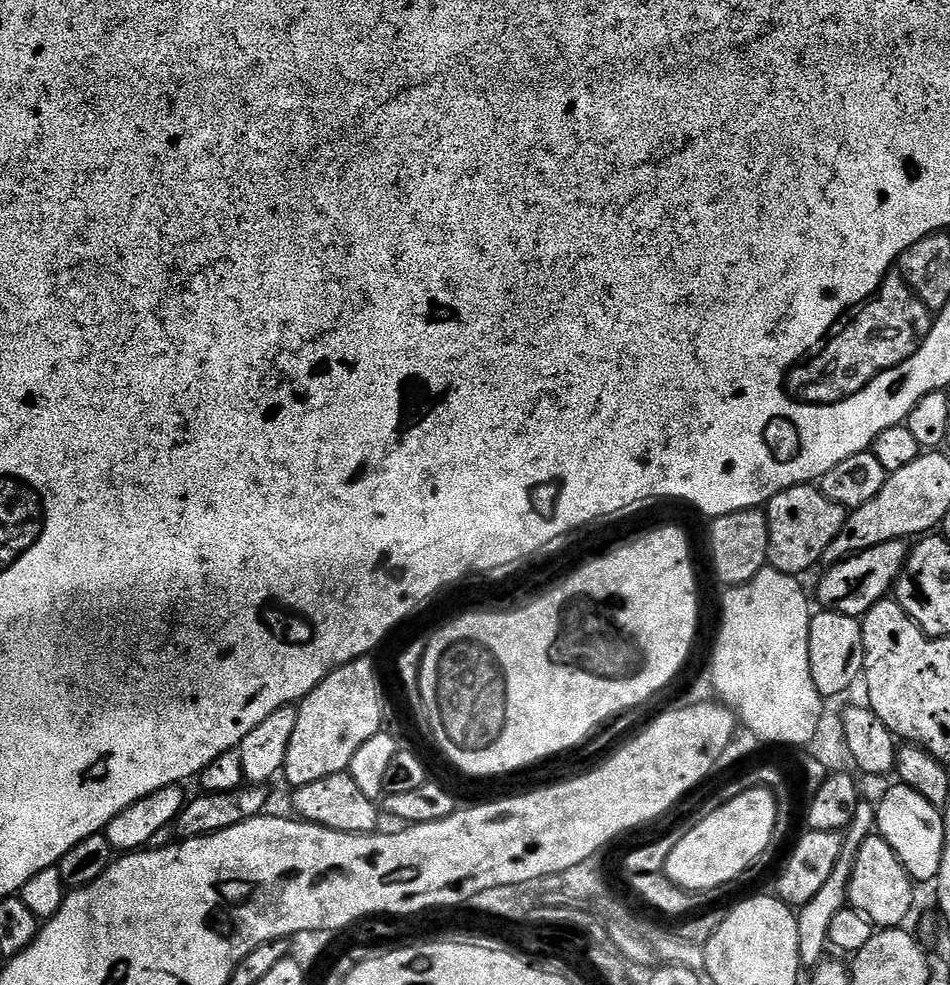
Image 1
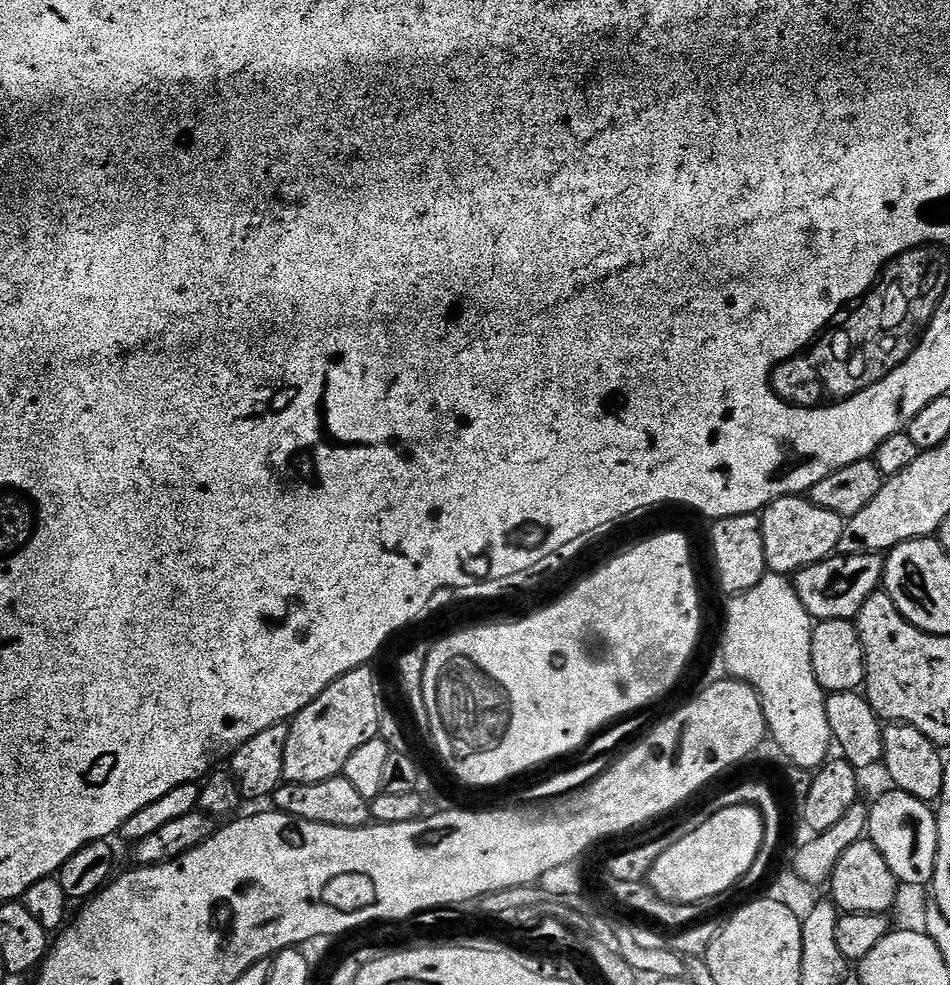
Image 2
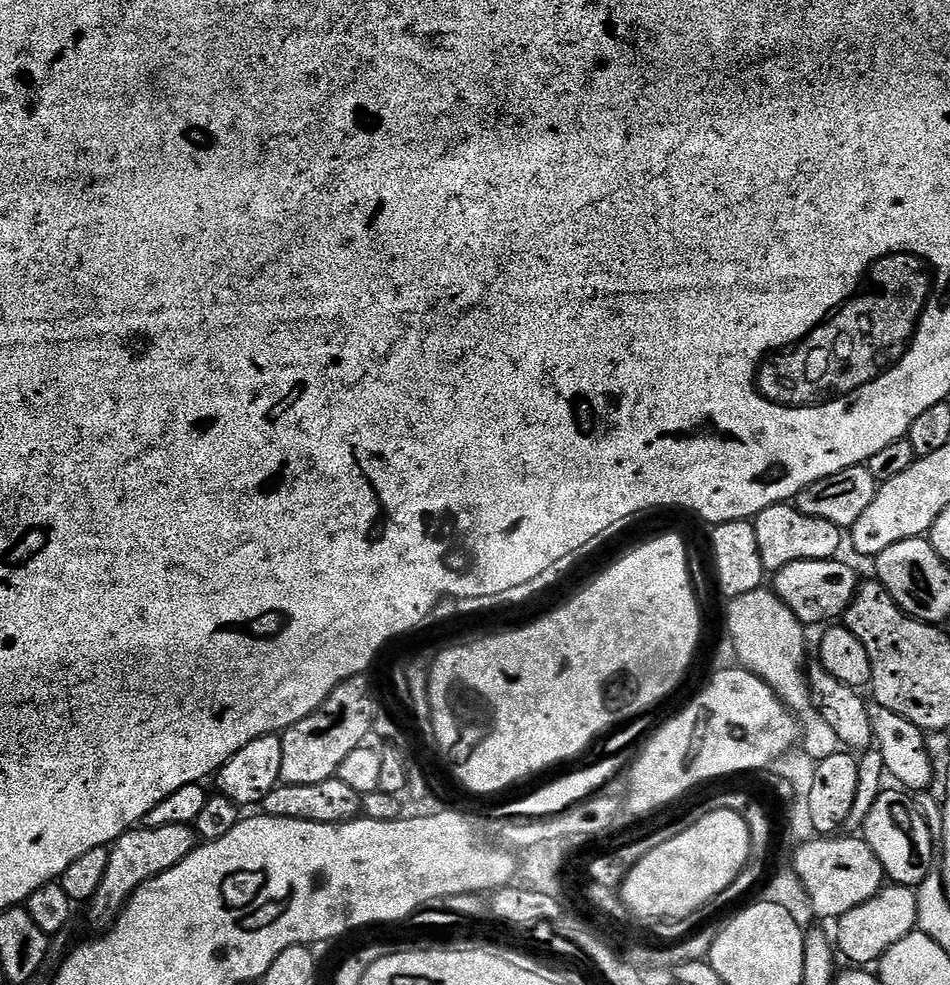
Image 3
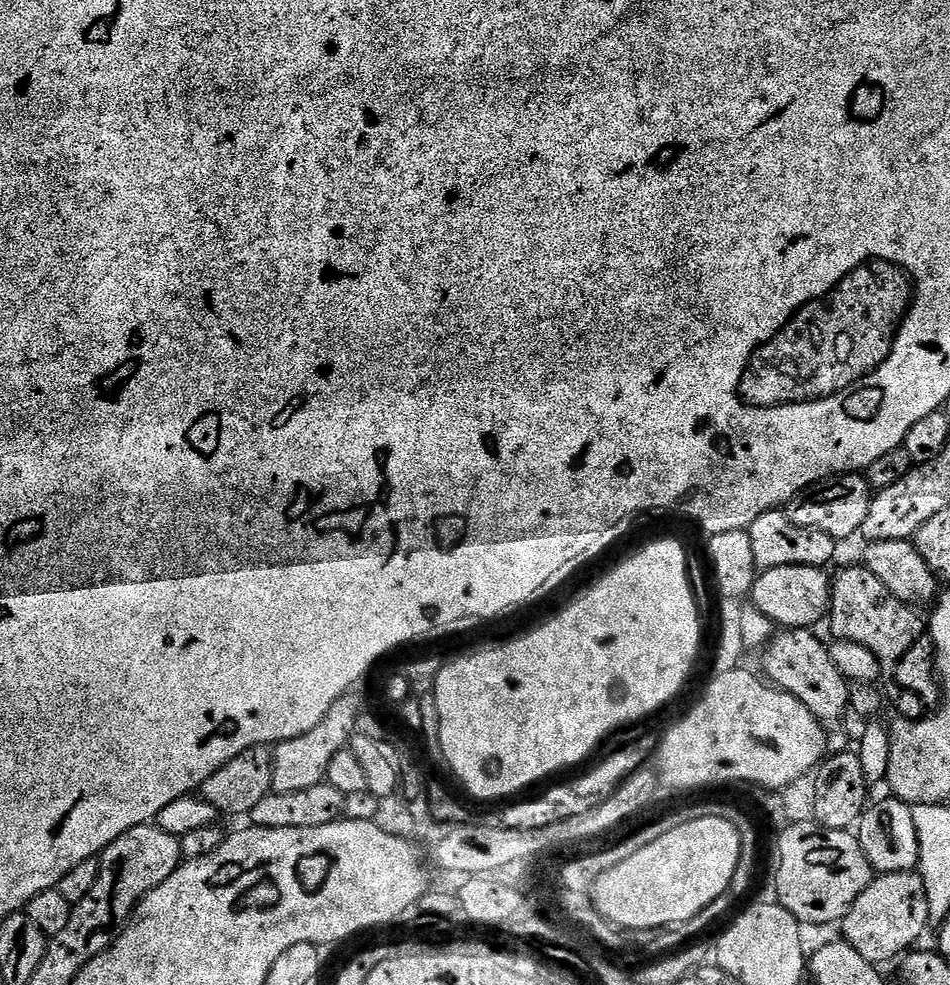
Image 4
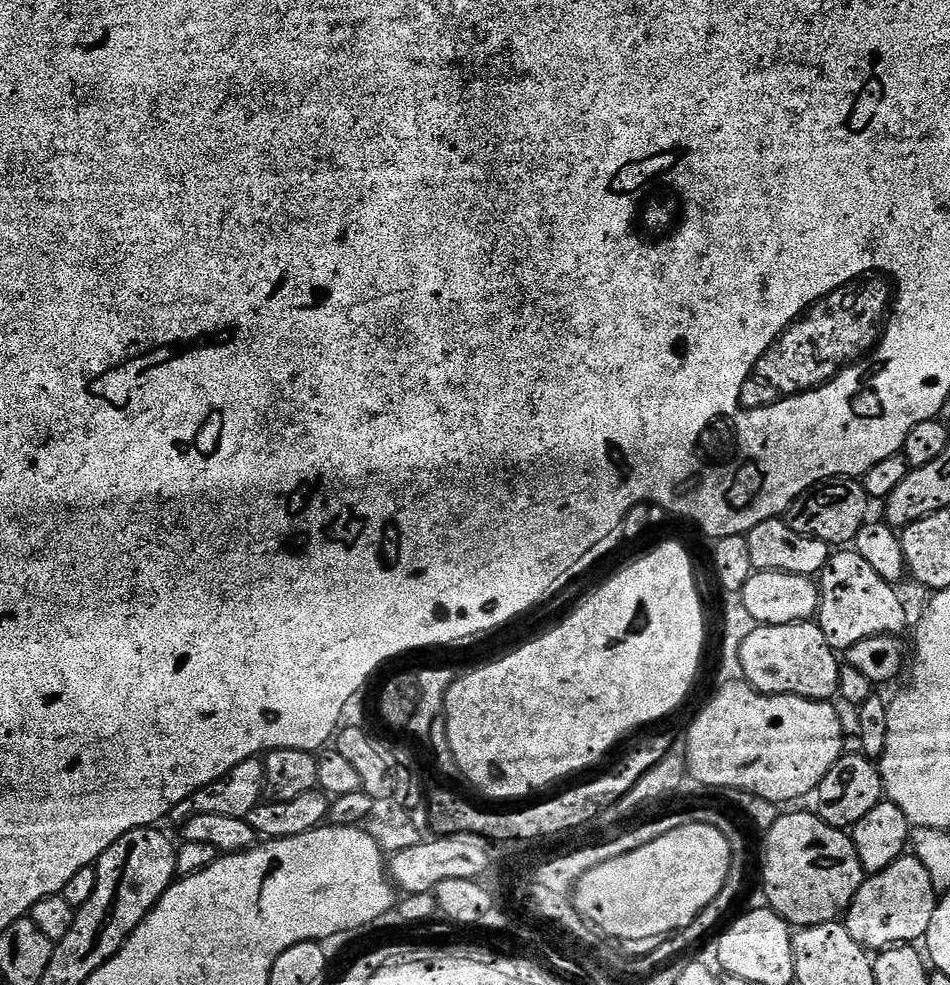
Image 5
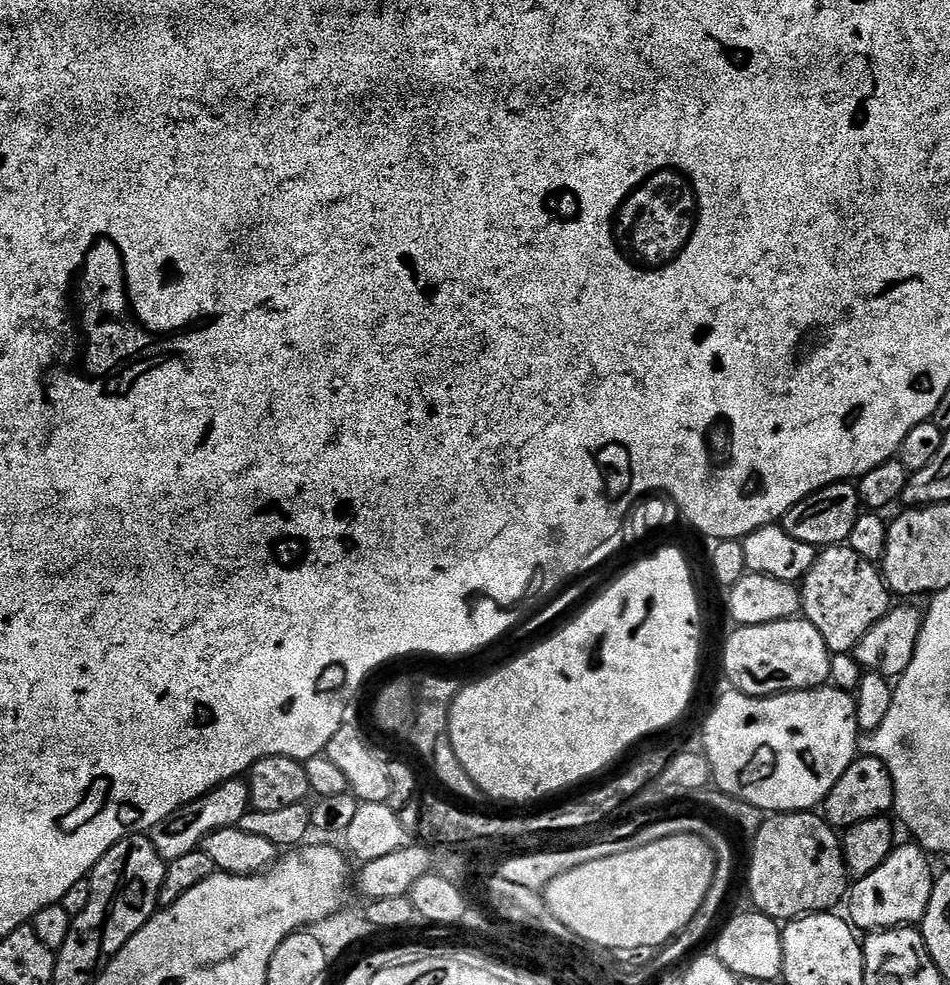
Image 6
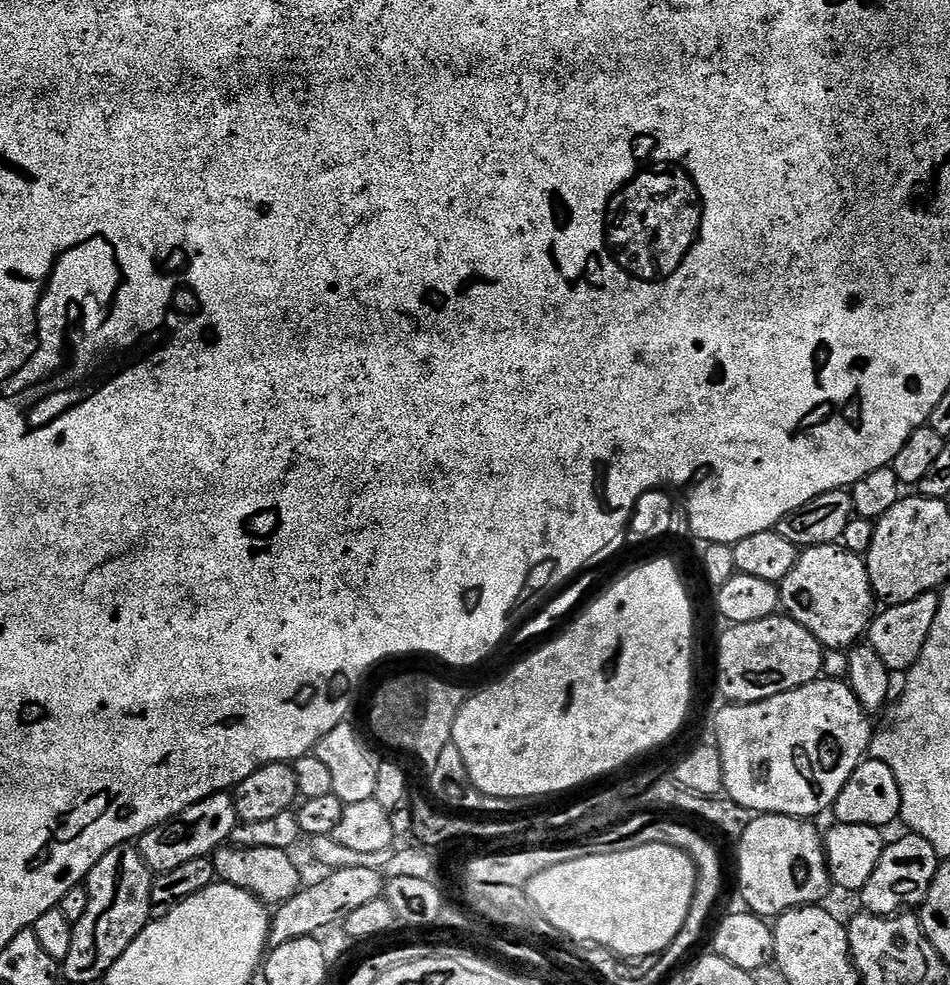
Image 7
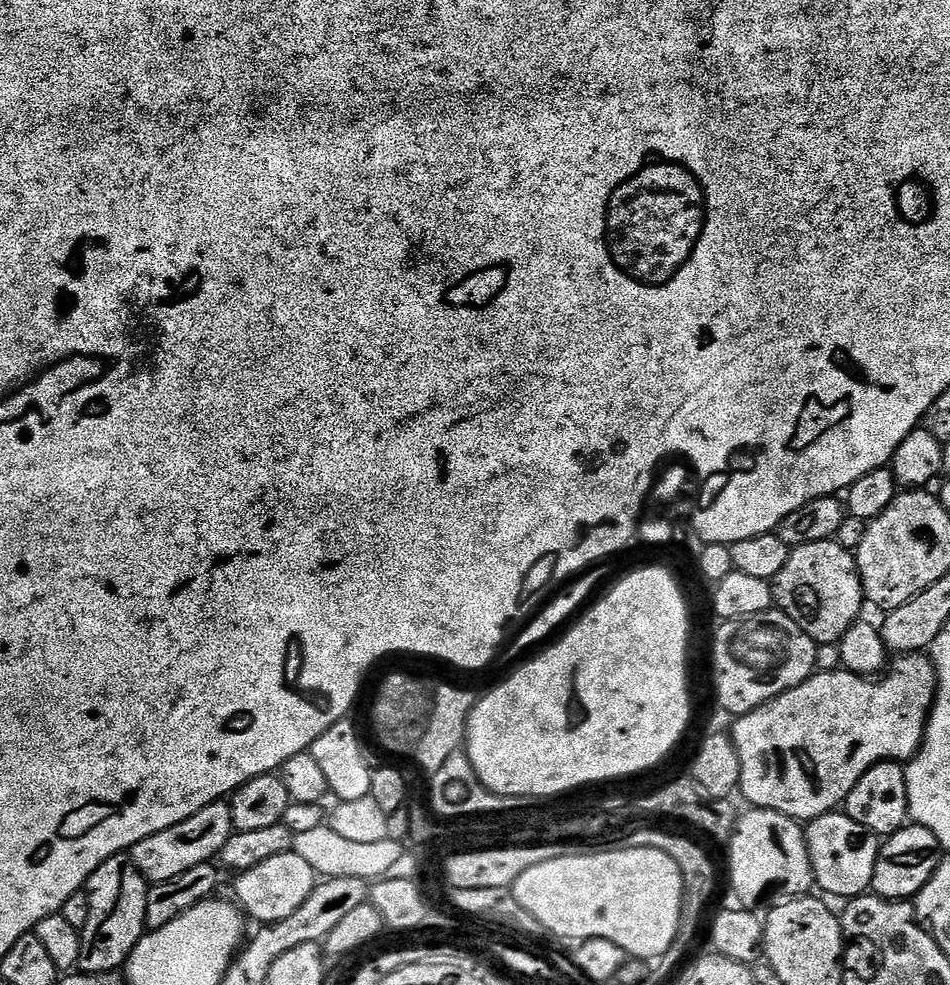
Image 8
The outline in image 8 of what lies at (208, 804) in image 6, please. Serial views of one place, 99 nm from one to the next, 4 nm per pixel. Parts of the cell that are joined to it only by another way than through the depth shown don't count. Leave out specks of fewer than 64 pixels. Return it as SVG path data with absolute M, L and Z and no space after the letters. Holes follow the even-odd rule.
M217 802L198 810L186 822L178 822L178 826L170 826L170 830L158 830L158 834L150 834L150 838L142 838L130 849L134 866L143 874L149 885L170 882L170 878L178 878L178 874L186 874L193 866L202 866L215 861L219 857L222 846L226 846L226 838L232 836L234 829L227 803Z

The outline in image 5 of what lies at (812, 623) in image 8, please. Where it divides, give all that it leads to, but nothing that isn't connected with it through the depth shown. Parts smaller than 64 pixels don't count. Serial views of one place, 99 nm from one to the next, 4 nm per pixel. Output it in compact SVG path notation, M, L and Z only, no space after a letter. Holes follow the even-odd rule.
M836 550L831 553L818 577L820 610L818 623L826 642L847 646L871 636L900 634L908 620L908 612L893 585L862 558L855 550Z

